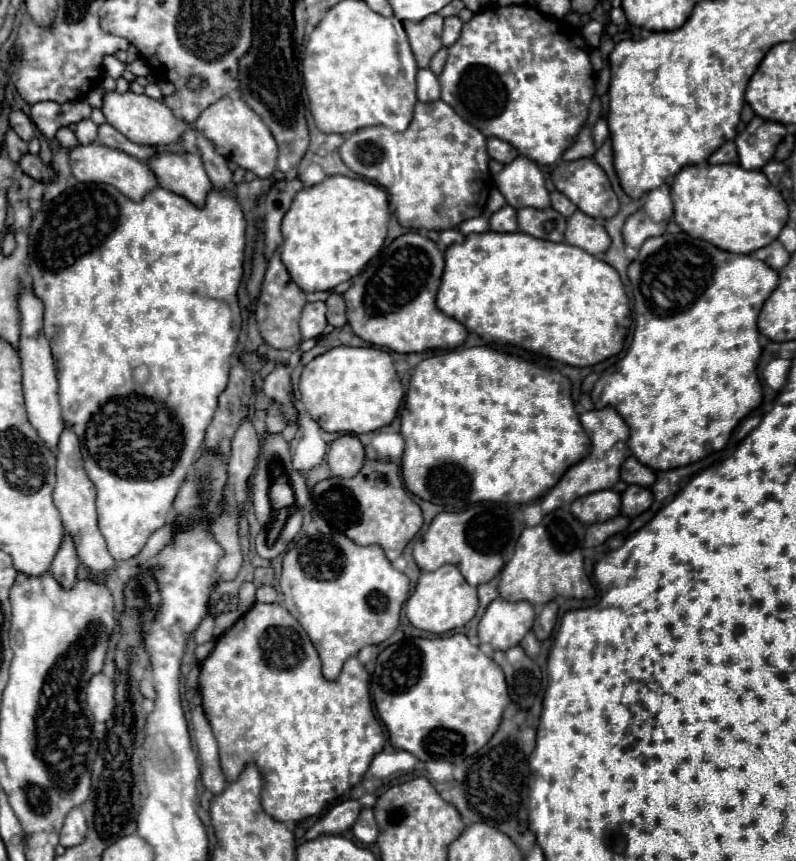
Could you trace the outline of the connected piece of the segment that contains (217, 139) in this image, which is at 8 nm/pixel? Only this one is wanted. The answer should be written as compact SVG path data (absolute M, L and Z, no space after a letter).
M221 97L213 105L201 111L201 115L195 121L195 127L207 135L207 139L213 141L215 149L219 155L225 159L237 163L239 167L245 167L247 171L255 173L257 177L271 177L277 165L277 143L267 131L267 125L247 107L241 99L231 99L231 97Z

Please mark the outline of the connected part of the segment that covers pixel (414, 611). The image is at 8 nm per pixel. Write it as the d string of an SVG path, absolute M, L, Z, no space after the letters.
M443 565L437 571L421 573L415 591L405 603L407 619L427 633L447 633L457 627L463 627L467 621L473 619L477 611L477 589L471 587L457 565Z

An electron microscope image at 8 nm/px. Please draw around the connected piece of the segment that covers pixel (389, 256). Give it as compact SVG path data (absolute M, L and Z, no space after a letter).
M415 231L383 247L343 295L347 301L347 321L353 333L371 345L387 347L397 353L461 347L467 329L449 315L443 315L435 305L443 265L443 253L437 245Z

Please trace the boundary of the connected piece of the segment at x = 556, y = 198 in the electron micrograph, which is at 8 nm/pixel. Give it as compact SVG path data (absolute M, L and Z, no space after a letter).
M553 191L551 193L551 207L555 209L555 211L559 211L563 217L571 217L573 215L573 211L577 209L563 193L559 193L559 191Z

